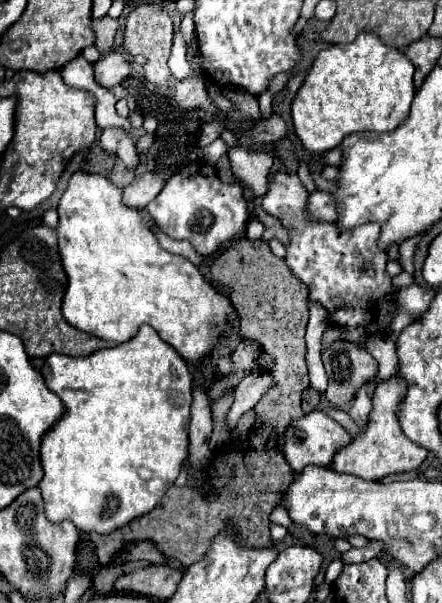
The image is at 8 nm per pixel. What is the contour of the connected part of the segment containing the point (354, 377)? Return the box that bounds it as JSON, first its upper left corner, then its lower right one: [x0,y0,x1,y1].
[321,340,377,406]

